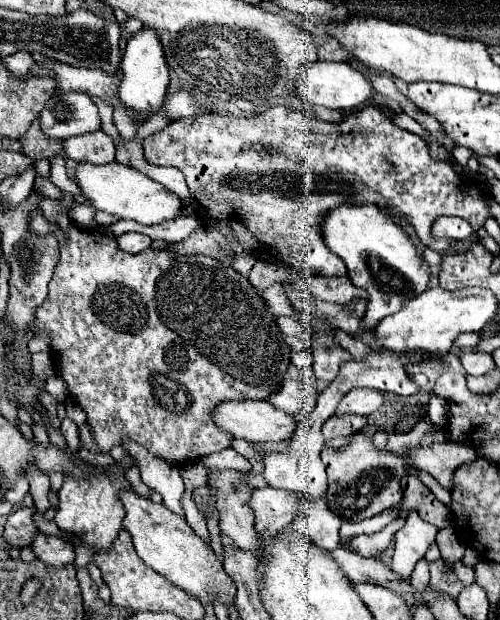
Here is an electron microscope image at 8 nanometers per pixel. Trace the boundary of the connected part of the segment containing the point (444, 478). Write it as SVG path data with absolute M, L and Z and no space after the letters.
M449 442L433 444L430 447L409 451L411 465L421 471L431 473L444 488L448 489L453 484L453 471L463 463L471 463L477 458L475 448L463 443Z

